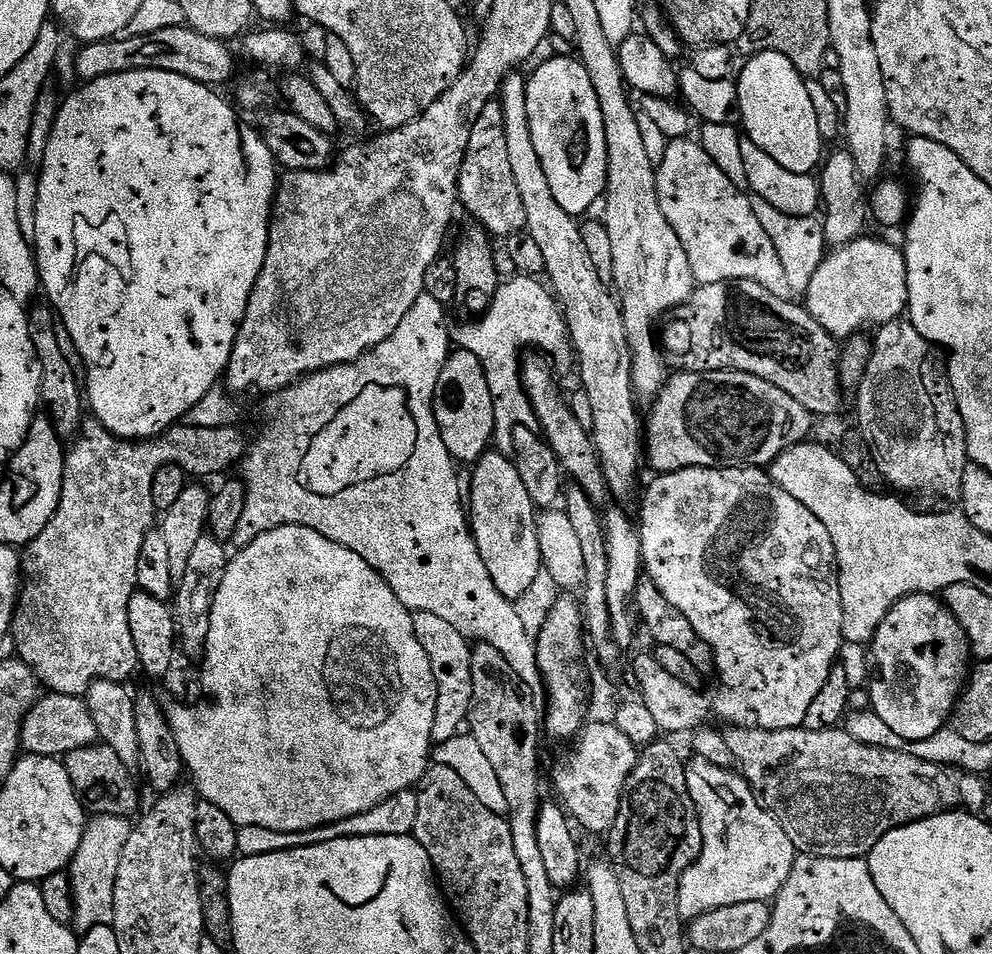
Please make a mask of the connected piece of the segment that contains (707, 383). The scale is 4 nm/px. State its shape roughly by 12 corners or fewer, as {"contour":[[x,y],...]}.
{"contour":[[677,371],[646,460],[764,468],[812,413],[745,372]]}

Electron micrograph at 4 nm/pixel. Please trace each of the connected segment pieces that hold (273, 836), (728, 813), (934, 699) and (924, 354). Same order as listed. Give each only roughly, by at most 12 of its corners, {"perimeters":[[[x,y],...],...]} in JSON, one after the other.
{"perimeters":[[[409,790],[309,832],[240,828],[240,856],[274,854],[343,836],[411,836]],[[693,755],[702,850],[678,886],[691,922],[771,901],[798,851],[739,771]],[[902,598],[870,645],[870,708],[907,740],[949,723],[970,675],[958,618]],[[879,325],[858,431],[897,493],[959,501],[970,461],[941,353]]]}

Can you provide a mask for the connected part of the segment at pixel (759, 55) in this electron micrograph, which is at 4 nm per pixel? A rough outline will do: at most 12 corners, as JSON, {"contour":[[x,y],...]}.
{"contour":[[757,52],[735,81],[743,135],[794,174],[822,164],[809,81]]}

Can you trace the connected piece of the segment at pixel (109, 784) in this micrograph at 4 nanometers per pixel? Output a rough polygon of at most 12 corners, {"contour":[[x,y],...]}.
{"contour":[[108,744],[62,763],[89,813],[132,818],[140,788]]}

